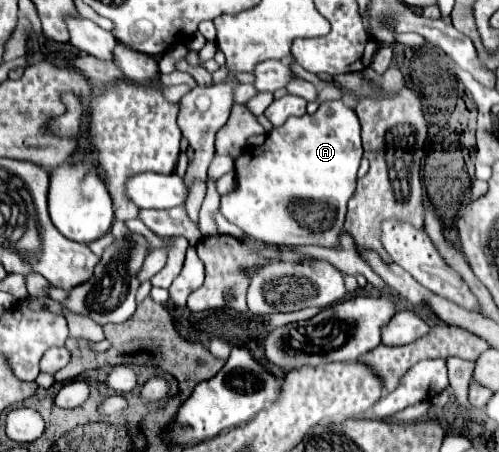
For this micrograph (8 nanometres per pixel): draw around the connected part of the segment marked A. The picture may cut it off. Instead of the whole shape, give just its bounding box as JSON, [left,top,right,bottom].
[221,101,363,249]

